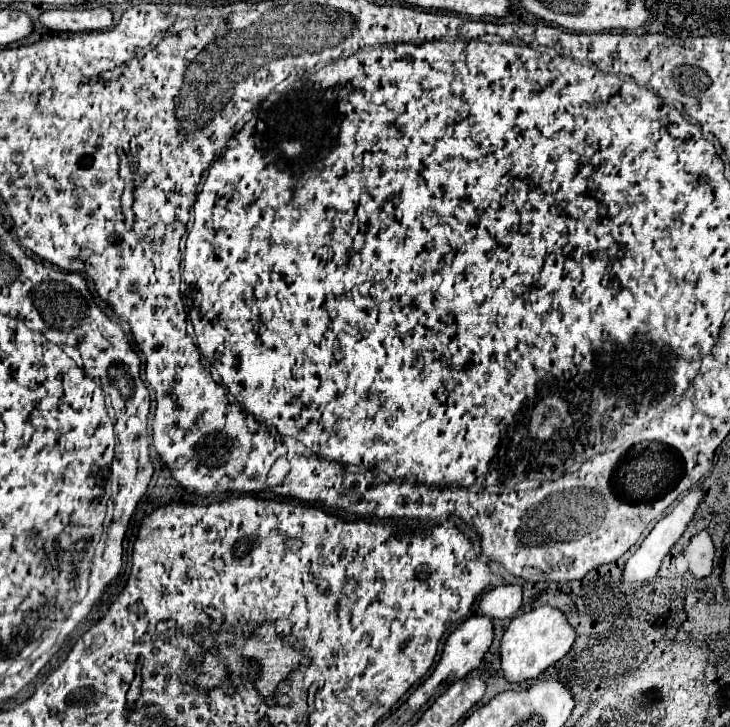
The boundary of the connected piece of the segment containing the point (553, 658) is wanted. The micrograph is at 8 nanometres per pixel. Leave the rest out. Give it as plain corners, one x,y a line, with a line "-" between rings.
544,605
528,613
522,613
520,617
514,617
500,641
500,661
502,661
502,673
506,681
528,683
536,679
550,665
554,665
558,659
562,659
570,651
574,639
576,639
574,629
566,621
566,617
554,607

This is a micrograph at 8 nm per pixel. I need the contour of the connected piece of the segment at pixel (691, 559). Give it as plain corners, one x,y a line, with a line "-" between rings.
708,531
696,533
686,549
682,551
684,559
690,565
690,571
694,577
706,577
712,571
712,559
714,559
714,545
708,535

